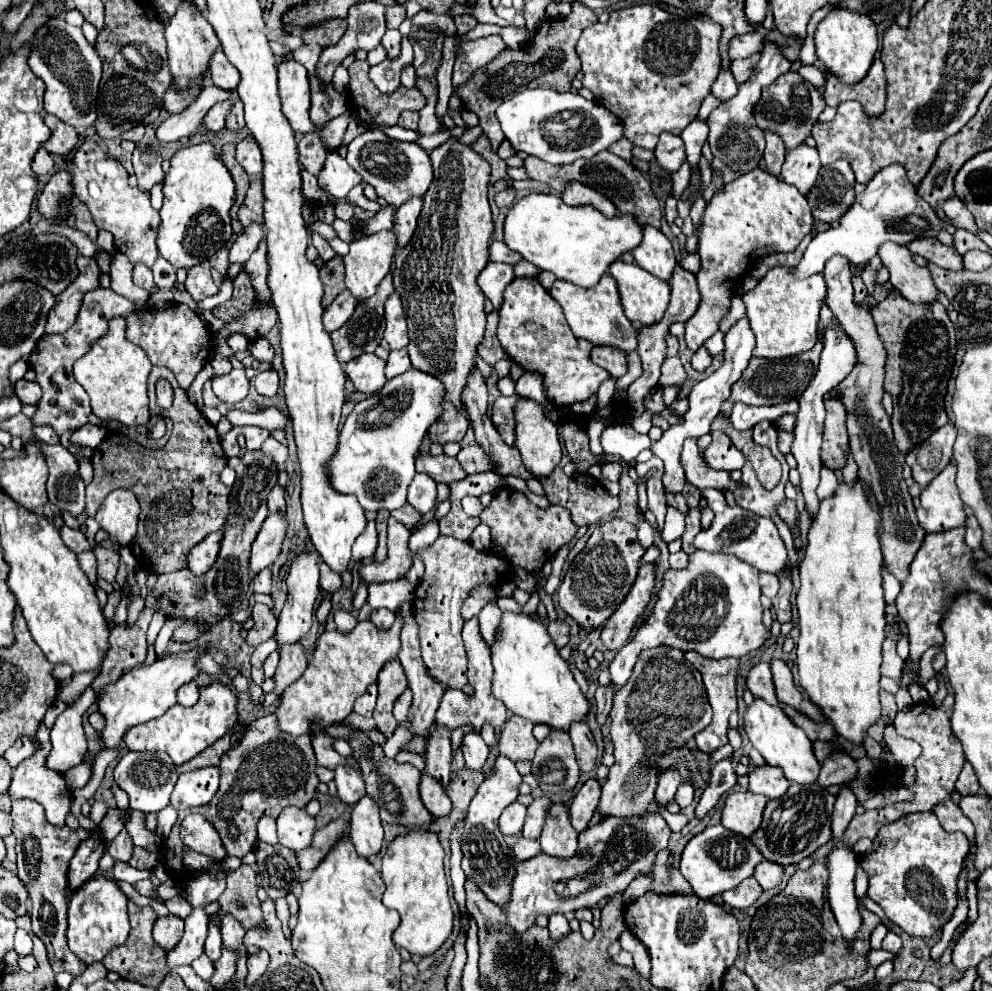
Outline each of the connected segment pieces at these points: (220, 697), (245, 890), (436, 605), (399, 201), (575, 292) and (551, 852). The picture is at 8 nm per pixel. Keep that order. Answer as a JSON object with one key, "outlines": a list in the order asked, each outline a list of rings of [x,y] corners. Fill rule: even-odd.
{"outlines":[[[[216,680],[210,686],[200,688],[200,700],[194,706],[170,708],[168,714],[128,730],[124,736],[124,744],[128,750],[134,752],[166,752],[178,766],[198,756],[202,750],[212,746],[224,734],[232,732],[236,722],[238,722],[238,698],[230,686]]],[[[240,866],[238,870],[226,872],[226,890],[218,900],[220,910],[216,912],[218,920],[222,920],[224,914],[232,914],[238,922],[244,922],[246,928],[252,928],[252,924],[248,926],[248,916],[254,916],[252,922],[258,922],[252,910],[260,912],[260,900],[256,892],[258,892],[258,880],[256,872],[250,866]],[[236,898],[244,900],[244,908],[236,906]]],[[[440,536],[430,548],[420,552],[426,572],[420,586],[414,590],[414,612],[420,626],[420,648],[428,672],[448,688],[466,686],[466,652],[462,644],[460,606],[468,592],[478,582],[498,584],[508,574],[508,562],[492,552],[480,552],[470,542],[460,542],[452,536]]],[[[368,130],[348,144],[348,164],[362,176],[366,184],[372,184],[388,204],[402,206],[408,198],[422,198],[432,184],[430,154],[416,142],[398,142],[384,136],[380,130]]],[[[604,274],[604,278],[600,278],[594,288],[580,288],[564,280],[556,280],[548,292],[562,306],[574,336],[586,338],[596,346],[616,346],[624,352],[636,350],[636,330],[632,328],[632,322],[624,316],[620,294],[616,290],[616,280],[610,274]]],[[[554,804],[546,818],[544,830],[540,834],[540,844],[544,854],[554,858],[572,858],[578,850],[578,832],[572,828],[568,810],[562,804]]]]}

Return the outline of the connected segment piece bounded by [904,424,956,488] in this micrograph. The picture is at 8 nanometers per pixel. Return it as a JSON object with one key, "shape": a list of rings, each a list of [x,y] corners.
{"shape":[[[946,424],[904,456],[906,464],[912,468],[912,478],[916,484],[926,488],[946,468],[946,464],[950,464],[954,440],[956,428]]]}

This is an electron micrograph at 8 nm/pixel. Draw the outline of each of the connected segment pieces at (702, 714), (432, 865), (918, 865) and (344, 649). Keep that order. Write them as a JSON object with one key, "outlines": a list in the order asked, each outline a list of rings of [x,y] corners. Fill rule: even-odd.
{"outlines":[[[[658,646],[642,650],[626,686],[616,694],[610,712],[614,742],[614,766],[602,784],[602,798],[598,810],[602,818],[618,816],[630,818],[646,814],[654,802],[656,790],[656,758],[668,748],[686,744],[696,732],[712,722],[712,708],[708,704],[702,674],[684,658],[678,648]]],[[[410,830],[396,836],[382,858],[382,878],[386,882],[382,902],[388,908],[396,908],[402,918],[400,926],[394,930],[396,946],[406,948],[416,956],[436,952],[452,932],[452,908],[444,876],[444,848],[438,836],[428,830]]],[[[914,812],[884,824],[872,848],[860,856],[860,868],[870,880],[868,896],[906,934],[928,938],[950,920],[956,908],[956,880],[968,850],[968,838],[946,832],[934,812]]],[[[396,614],[396,622],[390,630],[378,630],[370,620],[364,620],[358,622],[350,634],[340,634],[338,630],[324,632],[316,642],[316,650],[306,672],[282,694],[274,712],[278,726],[292,736],[300,736],[310,734],[312,724],[314,732],[324,732],[328,726],[342,722],[352,712],[356,696],[364,694],[366,688],[376,682],[380,668],[388,660],[398,658],[400,626],[402,620]]]]}

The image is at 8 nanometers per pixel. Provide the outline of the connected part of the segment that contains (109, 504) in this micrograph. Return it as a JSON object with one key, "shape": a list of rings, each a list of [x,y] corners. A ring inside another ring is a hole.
{"shape":[[[112,490],[94,518],[102,530],[120,542],[120,546],[128,546],[136,536],[138,514],[140,506],[130,490]]]}

